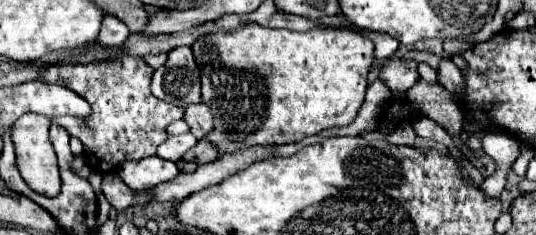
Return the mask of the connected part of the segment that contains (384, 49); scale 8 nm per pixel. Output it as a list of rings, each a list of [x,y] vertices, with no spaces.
[[[360,31],[364,37],[368,37],[368,39],[372,39],[372,43],[374,43],[374,55],[378,57],[378,59],[390,59],[394,53],[396,53],[396,49],[398,49],[398,41],[394,39],[394,37],[390,37],[390,35],[386,35],[386,33],[370,33],[370,31]]]

